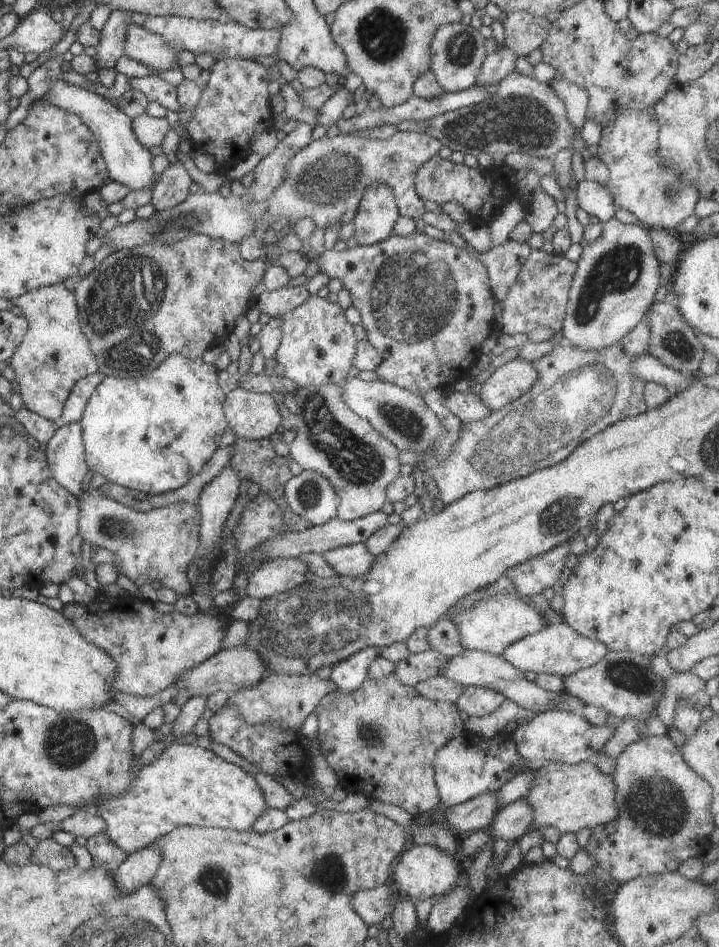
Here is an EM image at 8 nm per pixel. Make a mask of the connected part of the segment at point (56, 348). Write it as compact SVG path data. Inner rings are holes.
M59 284L31 290L10 301L20 306L29 324L27 333L9 360L20 386L22 402L26 410L60 423L71 388L81 378L99 372L96 357L80 326L75 294Z

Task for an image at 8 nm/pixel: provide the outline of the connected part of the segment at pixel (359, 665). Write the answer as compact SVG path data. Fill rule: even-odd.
M374 647L359 650L346 660L332 665L330 680L334 682L338 691L354 692L367 679L370 665L378 656L380 656L380 650L376 650Z

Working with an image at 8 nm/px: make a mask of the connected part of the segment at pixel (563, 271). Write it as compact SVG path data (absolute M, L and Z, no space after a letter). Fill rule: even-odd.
M532 249L528 260L522 265L514 286L501 302L502 312L496 328L507 335L528 336L538 327L548 327L552 334L563 328L563 320L569 299L569 290L577 263L565 256L546 254L542 249Z

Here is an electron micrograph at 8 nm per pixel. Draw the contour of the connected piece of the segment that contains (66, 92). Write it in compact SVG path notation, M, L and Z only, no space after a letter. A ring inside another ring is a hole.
M61 76L51 82L50 86L51 90L44 97L48 97L54 106L60 107L66 112L77 114L94 133L101 155L104 157L110 180L127 186L130 191L141 191L156 184L158 174L153 169L153 156L138 142L131 127L132 118L102 96L62 82Z

